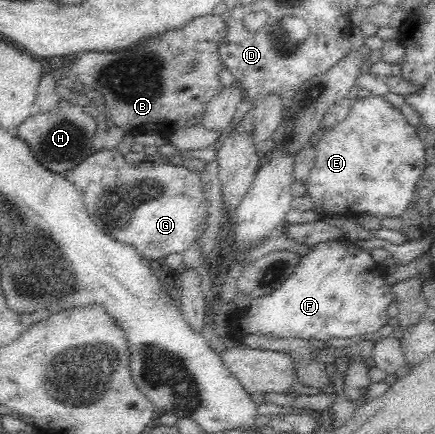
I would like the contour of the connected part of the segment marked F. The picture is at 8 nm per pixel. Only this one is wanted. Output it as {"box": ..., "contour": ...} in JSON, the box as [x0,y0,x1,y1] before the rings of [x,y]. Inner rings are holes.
{"box":[226,240,395,341],"contour":[[[328,240],[316,244],[310,253],[302,257],[294,274],[286,279],[275,291],[264,297],[251,299],[249,307],[237,311],[226,323],[227,335],[242,340],[250,335],[267,338],[302,338],[326,341],[332,337],[350,339],[364,333],[374,333],[386,325],[389,319],[388,305],[395,299],[391,289],[380,277],[377,263],[370,251],[352,246],[352,241]]]}

